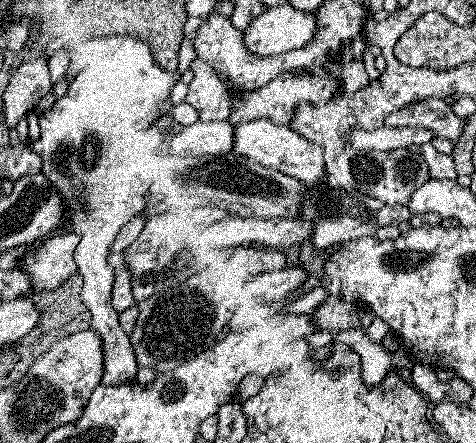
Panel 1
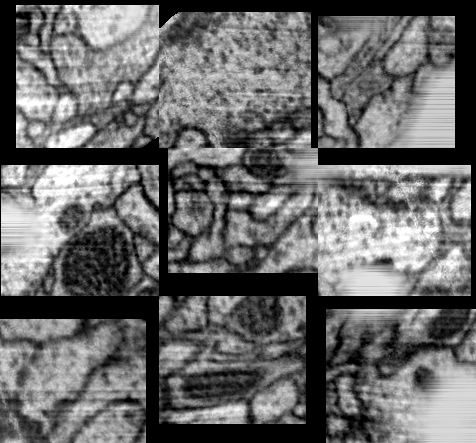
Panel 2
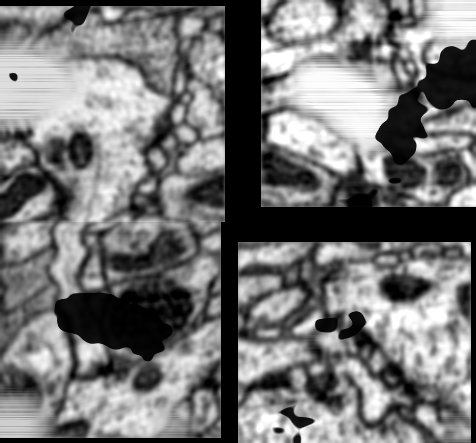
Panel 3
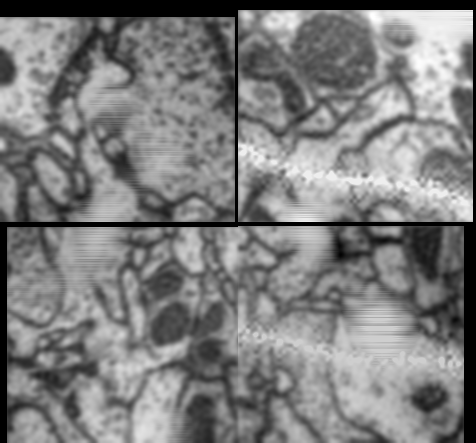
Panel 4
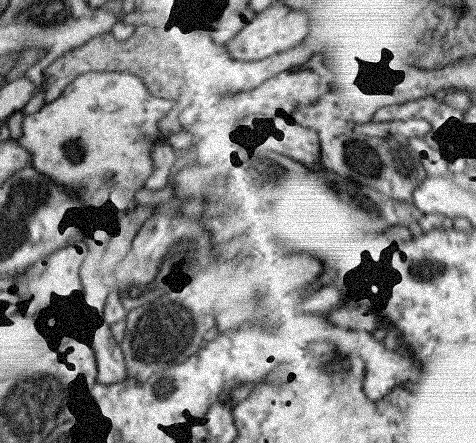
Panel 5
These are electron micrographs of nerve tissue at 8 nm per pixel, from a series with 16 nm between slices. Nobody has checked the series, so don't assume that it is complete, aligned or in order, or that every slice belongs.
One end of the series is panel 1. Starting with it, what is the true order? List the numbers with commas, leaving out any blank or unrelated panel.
1, 3, 4, 5, 2

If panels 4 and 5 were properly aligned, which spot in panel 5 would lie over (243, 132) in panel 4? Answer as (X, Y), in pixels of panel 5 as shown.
(126, 227)

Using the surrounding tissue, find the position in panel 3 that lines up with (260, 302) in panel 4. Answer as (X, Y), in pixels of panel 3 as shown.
(192, 21)

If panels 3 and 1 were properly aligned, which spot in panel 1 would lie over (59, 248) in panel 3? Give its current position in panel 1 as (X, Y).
(85, 275)

